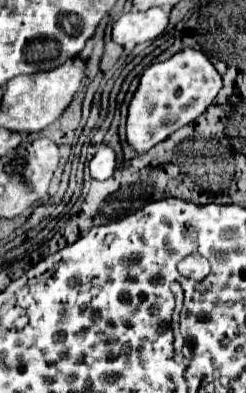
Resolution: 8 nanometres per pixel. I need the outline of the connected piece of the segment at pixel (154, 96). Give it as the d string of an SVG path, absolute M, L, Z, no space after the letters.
M182 48L164 62L150 64L140 76L138 90L134 92L128 118L126 118L126 142L138 154L148 152L158 142L166 140L178 128L198 118L214 100L222 88L222 78L202 50Z

